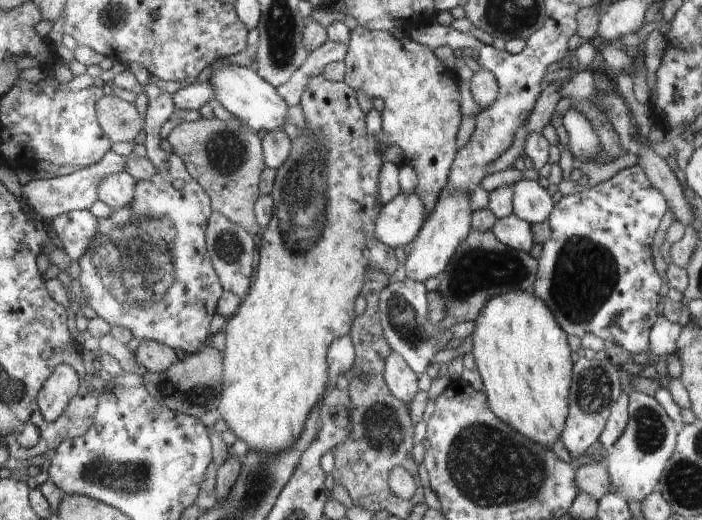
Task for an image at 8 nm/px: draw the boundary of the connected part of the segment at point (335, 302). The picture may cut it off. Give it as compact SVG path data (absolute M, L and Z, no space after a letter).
M324 74L312 76L302 98L300 99L303 120L306 124L300 130L292 130L292 148L284 164L278 168L272 194L274 202L274 212L268 222L268 226L263 230L262 235L257 238L257 259L253 275L253 281L248 291L248 296L241 301L234 315L227 319L225 331L227 334L227 345L224 351L226 358L226 390L224 398L220 404L220 414L228 423L232 434L236 438L246 442L249 450L256 452L284 452L294 446L294 442L300 439L302 432L305 431L305 424L309 420L309 413L324 398L326 386L328 386L328 365L326 362L326 350L337 338L346 336L353 330L352 312L354 312L354 300L358 292L362 292L365 284L369 282L370 269L382 270L387 275L392 276L390 268L396 268L398 260L395 248L386 246L383 241L378 240L377 220L381 218L383 205L381 202L381 172L383 171L383 156L387 148L393 145L390 134L382 129L379 133L368 133L364 112L356 100L356 91L344 80L332 81Z

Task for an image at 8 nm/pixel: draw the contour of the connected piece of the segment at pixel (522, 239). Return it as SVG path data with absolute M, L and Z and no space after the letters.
M512 214L508 218L496 219L496 224L491 228L492 234L510 248L530 254L532 246L535 245L532 238L530 223Z

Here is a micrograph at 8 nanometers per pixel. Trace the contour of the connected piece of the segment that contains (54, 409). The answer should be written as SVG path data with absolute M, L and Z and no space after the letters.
M68 363L61 364L38 394L42 416L48 421L55 421L62 416L78 392L80 392L78 370Z

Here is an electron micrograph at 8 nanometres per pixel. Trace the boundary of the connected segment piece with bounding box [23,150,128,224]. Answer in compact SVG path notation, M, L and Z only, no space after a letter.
M111 150L99 162L89 167L84 167L71 175L56 176L49 179L36 179L35 177L23 186L23 198L32 206L46 221L53 223L59 216L74 211L87 211L100 201L100 184L108 174L124 172L128 164L128 157Z

